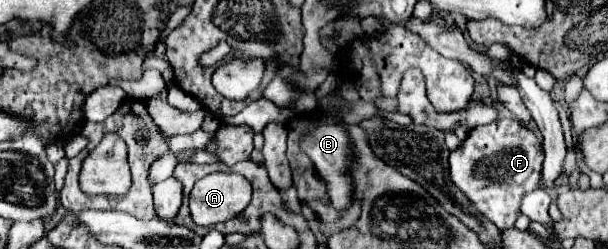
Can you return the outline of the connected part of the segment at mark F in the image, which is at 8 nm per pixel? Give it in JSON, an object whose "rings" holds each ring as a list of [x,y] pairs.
{"rings":[[[497,118],[491,124],[469,130],[467,140],[449,156],[449,172],[455,186],[459,186],[461,192],[465,192],[471,198],[475,208],[483,216],[487,216],[499,230],[513,228],[515,220],[521,214],[523,196],[541,186],[541,168],[543,168],[543,146],[539,138],[523,122],[513,118]]]}

